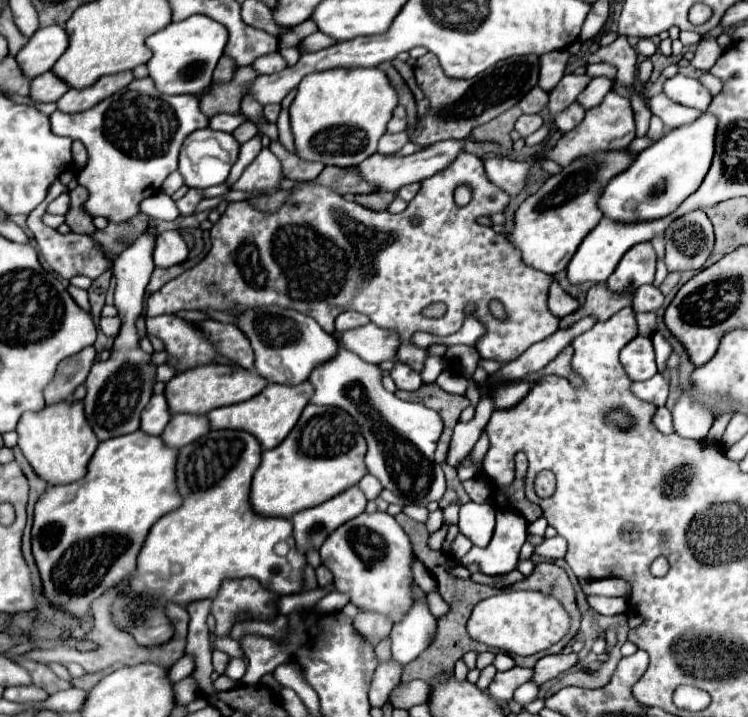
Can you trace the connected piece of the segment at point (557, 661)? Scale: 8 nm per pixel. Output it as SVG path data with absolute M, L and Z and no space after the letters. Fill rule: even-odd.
M574 652L545 656L536 663L534 667L535 673L531 681L542 685L556 678L560 673L568 670L568 668L572 668L576 662L578 662L578 656L576 656ZM560 668L562 668L562 670L560 670Z

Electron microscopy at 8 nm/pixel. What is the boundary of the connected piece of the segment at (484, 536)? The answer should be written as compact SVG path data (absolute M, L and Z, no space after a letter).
M468 502L460 508L460 532L478 548L486 548L490 544L494 532L494 516L496 508L492 504L476 504Z

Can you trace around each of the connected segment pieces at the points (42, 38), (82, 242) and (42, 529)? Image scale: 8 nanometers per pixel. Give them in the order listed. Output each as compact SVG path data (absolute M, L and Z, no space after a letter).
M64 26L40 28L16 56L16 62L22 66L24 74L36 78L52 70L54 62L66 52L68 34Z
M60 180L54 182L54 186L50 186L50 190L48 190L48 194L46 194L46 198L44 198L42 204L36 206L36 210L28 216L28 228L32 230L32 234L36 238L36 244L38 244L40 252L42 252L44 260L50 264L50 268L54 272L58 272L62 278L72 278L72 276L84 274L84 276L88 276L88 278L94 280L94 278L98 278L98 274L104 274L106 270L112 268L112 262L102 256L102 252L98 250L98 244L90 236L82 236L82 234L60 234L58 230L54 230L50 226L44 226L44 222L42 222L42 214L46 212L46 206L54 198L58 198L60 194L64 194L64 192L68 192L68 188Z
M136 430L100 442L88 464L88 474L82 480L52 486L40 496L34 510L32 552L44 580L44 594L54 606L74 616L82 616L90 610L92 600L136 570L138 552L142 550L152 524L182 504L182 496L174 482L174 462L178 462L178 448L166 446L160 436Z

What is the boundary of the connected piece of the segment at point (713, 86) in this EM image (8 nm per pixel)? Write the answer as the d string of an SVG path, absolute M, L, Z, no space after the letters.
M704 72L704 74L700 76L700 82L710 90L712 96L716 96L716 94L720 92L720 80L718 80L716 76L712 76L710 72Z

